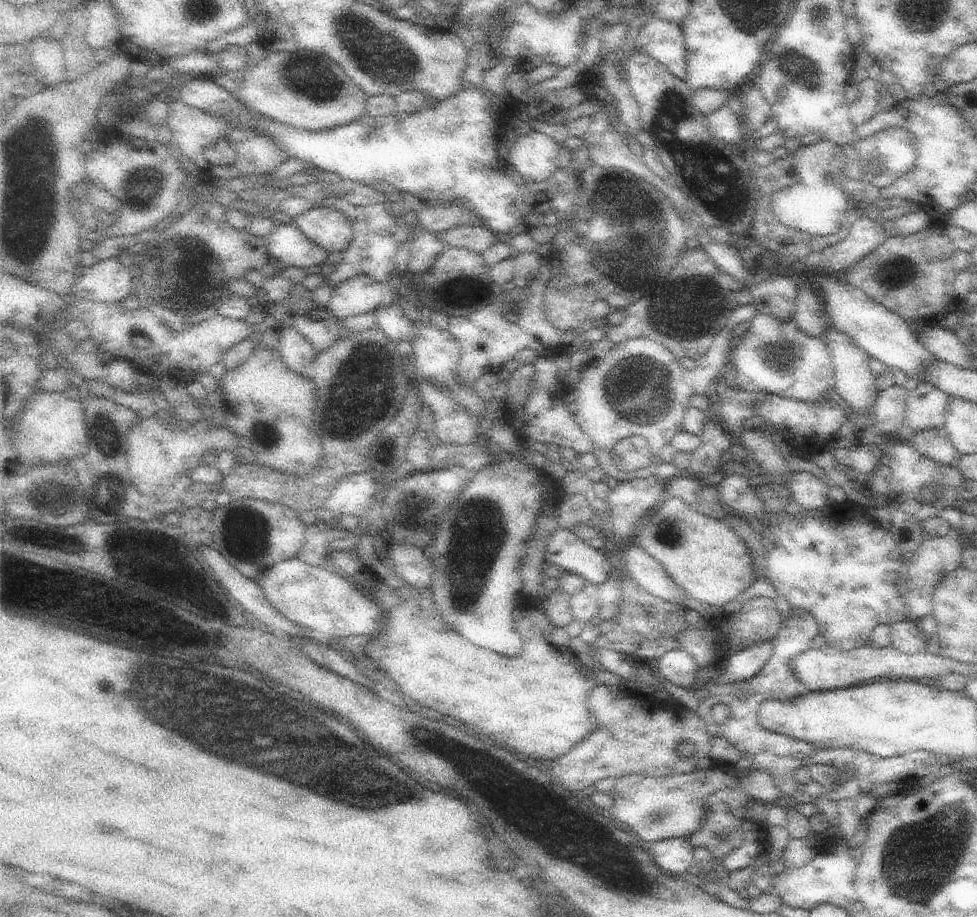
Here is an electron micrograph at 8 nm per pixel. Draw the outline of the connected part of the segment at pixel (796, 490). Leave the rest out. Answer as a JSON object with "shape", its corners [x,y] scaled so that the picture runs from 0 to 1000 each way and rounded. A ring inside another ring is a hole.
{"shape":[[[829,515],[813,516],[806,530],[810,544],[823,555],[838,556],[850,550],[849,531]]]}

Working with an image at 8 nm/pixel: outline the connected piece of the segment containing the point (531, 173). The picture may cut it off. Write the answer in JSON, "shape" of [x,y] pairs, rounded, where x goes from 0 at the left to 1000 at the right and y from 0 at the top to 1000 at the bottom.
{"shape":[[[542,141],[536,148],[530,148],[526,156],[519,164],[521,183],[527,189],[531,189],[536,196],[545,198],[559,198],[569,182],[572,169],[572,157],[564,149],[555,144]]]}

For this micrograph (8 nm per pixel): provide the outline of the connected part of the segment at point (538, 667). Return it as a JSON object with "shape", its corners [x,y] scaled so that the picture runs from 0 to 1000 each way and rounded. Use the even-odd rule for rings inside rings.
{"shape":[[[350,599],[339,602],[337,617],[352,623],[353,628],[375,650],[380,650],[395,670],[396,684],[390,691],[377,699],[375,711],[389,728],[397,733],[397,737],[401,739],[401,748],[407,746],[420,761],[467,783],[479,794],[481,800],[504,805],[509,811],[516,811],[522,818],[532,820],[532,824],[538,824],[540,829],[547,827],[559,829],[561,832],[567,831],[611,796],[611,785],[603,774],[603,760],[611,746],[607,737],[600,734],[601,722],[596,714],[591,715],[591,711],[583,708],[575,712],[564,701],[562,689],[565,683],[555,663],[530,661],[526,665],[525,676],[534,696],[535,709],[531,715],[518,716],[487,704],[463,685],[459,685],[446,663],[440,641],[426,641],[420,638],[414,638],[408,642],[401,641],[387,628],[383,628],[382,622],[379,624],[379,619],[373,615],[364,600],[354,602]]]}

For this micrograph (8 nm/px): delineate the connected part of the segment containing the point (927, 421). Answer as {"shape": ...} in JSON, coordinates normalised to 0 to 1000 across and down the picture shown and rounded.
{"shape":[[[943,417],[938,423],[929,426],[927,465],[932,466],[936,472],[966,466],[972,434],[973,432],[956,423],[954,419]]]}

